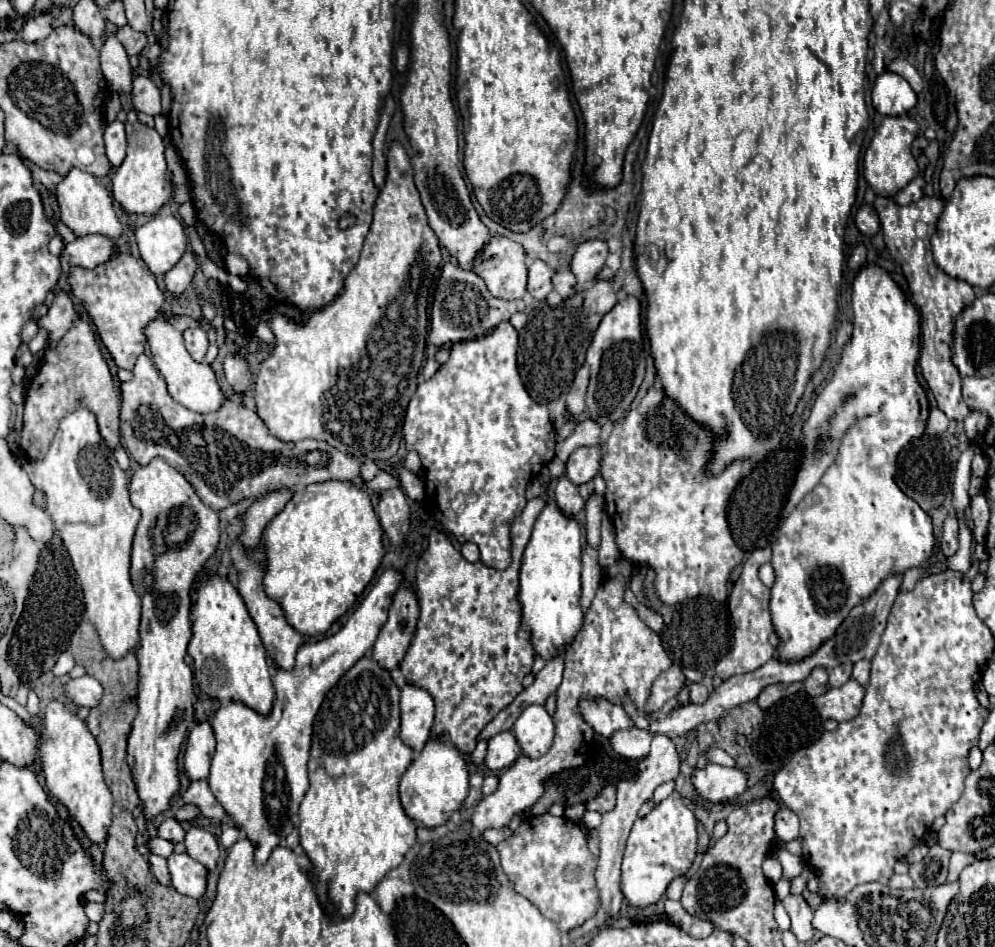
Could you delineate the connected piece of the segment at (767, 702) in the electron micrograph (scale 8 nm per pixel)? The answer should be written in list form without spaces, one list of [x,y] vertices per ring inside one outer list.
[[[769,685],[767,689],[761,691],[761,697],[759,697],[759,705],[761,709],[769,709],[775,701],[779,701],[781,697],[785,697],[785,691],[787,691],[787,685]]]

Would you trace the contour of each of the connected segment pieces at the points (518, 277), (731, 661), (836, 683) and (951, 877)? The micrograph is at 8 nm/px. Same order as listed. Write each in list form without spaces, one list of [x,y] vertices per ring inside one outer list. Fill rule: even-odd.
[[[491,237],[475,259],[473,271],[485,279],[493,297],[513,301],[527,293],[527,263],[519,243],[507,237]]]
[[[767,545],[763,549],[755,549],[749,555],[749,559],[745,561],[743,571],[741,571],[739,579],[735,581],[733,591],[729,595],[729,611],[731,611],[731,621],[735,625],[733,643],[731,651],[717,663],[717,669],[715,669],[717,677],[721,677],[723,681],[733,675],[755,671],[759,665],[765,665],[775,655],[775,649],[769,643],[769,635],[773,633],[771,615],[769,615],[769,589],[761,583],[761,579],[757,575],[759,567],[769,561],[771,561],[771,545]]]
[[[843,663],[843,665],[837,665],[831,673],[829,673],[829,685],[831,687],[841,687],[849,677],[851,677],[851,663]]]
[[[955,851],[955,853],[951,853],[951,861],[949,861],[949,875],[947,875],[947,883],[953,883],[953,881],[957,881],[957,877],[959,877],[959,873],[967,867],[967,865],[971,865],[975,861],[975,857],[971,857],[969,853],[959,853],[959,851]]]

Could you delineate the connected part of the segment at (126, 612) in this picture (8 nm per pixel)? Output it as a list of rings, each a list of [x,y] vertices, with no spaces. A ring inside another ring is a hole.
[[[77,409],[71,415],[67,415],[57,429],[57,435],[51,443],[47,457],[43,457],[43,461],[31,461],[29,471],[31,483],[47,495],[47,513],[51,515],[55,529],[59,531],[63,545],[71,557],[71,563],[77,571],[85,599],[85,615],[93,623],[103,651],[111,659],[123,659],[127,653],[135,653],[139,643],[141,599],[133,591],[129,565],[133,535],[141,519],[141,513],[129,501],[127,475],[119,469],[113,451],[107,445],[103,445],[95,415],[89,409]]]

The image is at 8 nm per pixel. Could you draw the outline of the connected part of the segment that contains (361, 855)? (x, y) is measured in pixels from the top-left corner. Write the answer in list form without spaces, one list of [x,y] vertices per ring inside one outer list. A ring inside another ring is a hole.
[[[363,657],[327,693],[327,697],[325,697],[325,701],[315,717],[311,757],[309,757],[309,789],[307,789],[305,799],[301,801],[301,807],[299,807],[301,847],[305,849],[305,855],[313,863],[313,877],[317,881],[317,895],[319,895],[319,901],[321,901],[325,911],[331,911],[337,917],[347,919],[355,911],[355,897],[359,893],[371,893],[375,889],[375,885],[387,875],[387,871],[395,869],[403,861],[405,853],[415,845],[415,823],[403,813],[403,807],[399,801],[399,781],[401,781],[403,773],[407,771],[407,767],[411,765],[411,761],[413,761],[413,751],[399,739],[399,689],[391,681],[387,669],[379,669],[379,665],[375,665],[375,661],[371,661],[371,657]]]

